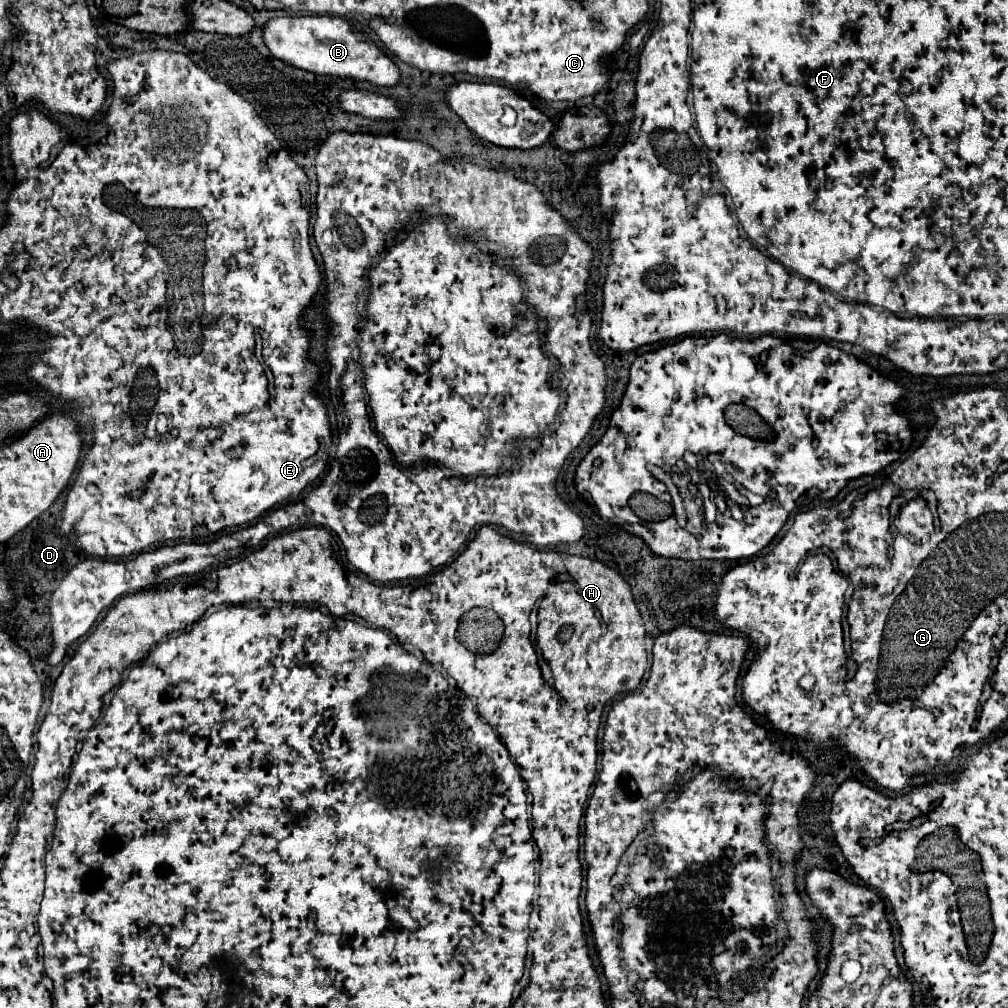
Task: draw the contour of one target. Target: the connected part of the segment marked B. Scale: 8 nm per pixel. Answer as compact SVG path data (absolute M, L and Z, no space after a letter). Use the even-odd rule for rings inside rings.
M283 16L271 20L263 28L263 38L267 48L279 58L295 68L315 72L315 74L333 74L339 78L353 78L363 82L373 82L377 86L395 86L399 82L399 68L395 62L377 46L367 40L361 40L355 28L333 16Z

